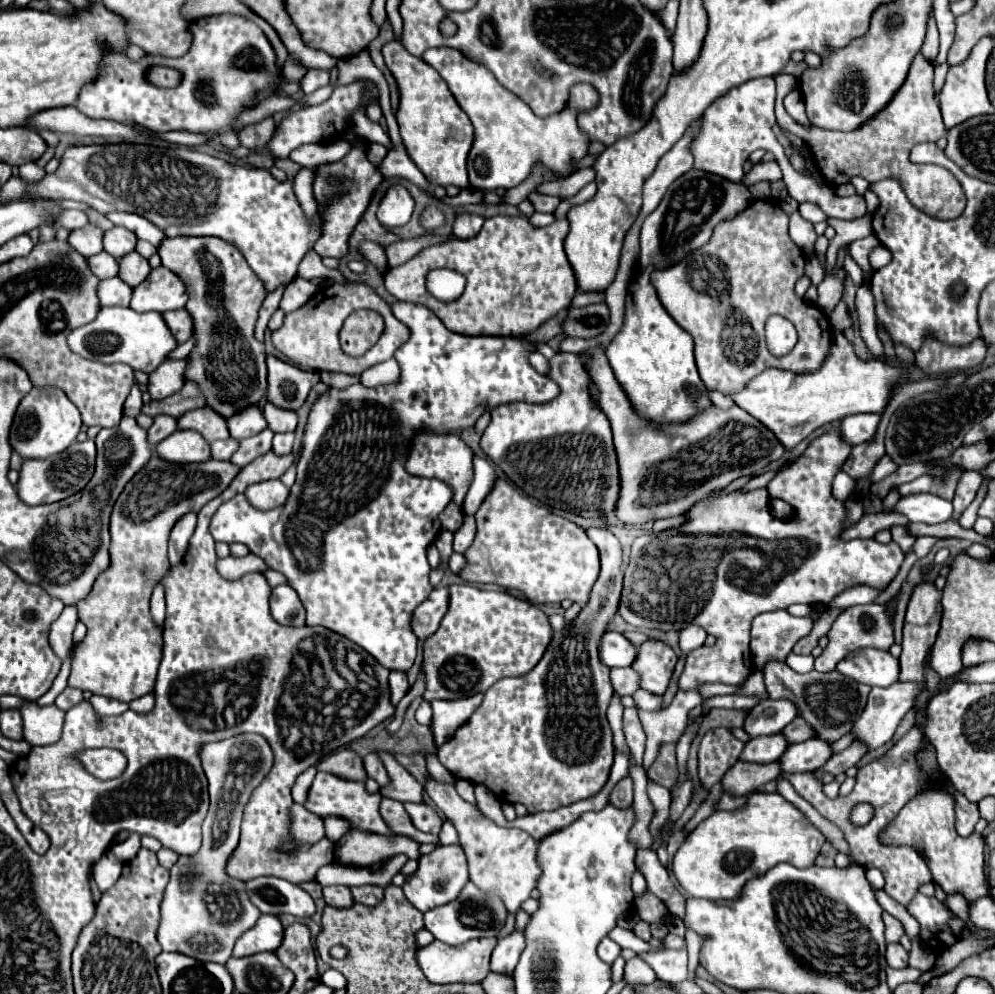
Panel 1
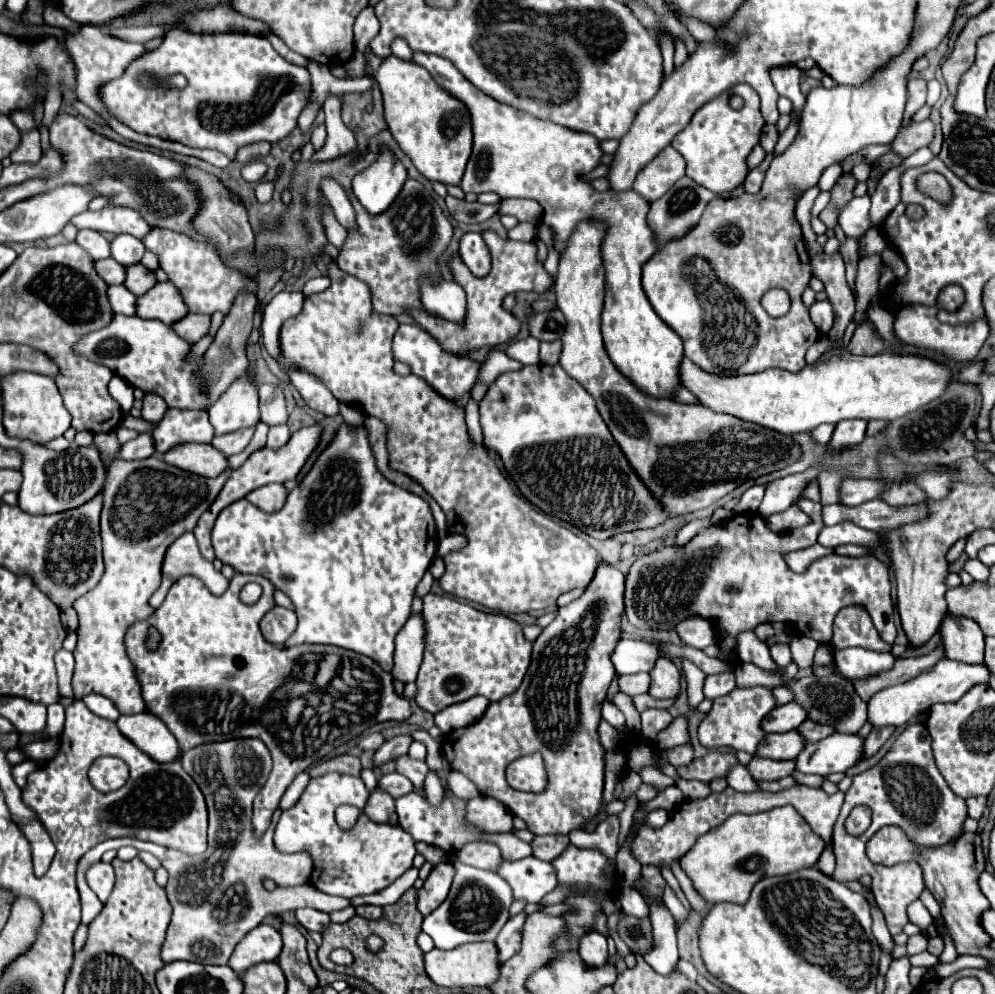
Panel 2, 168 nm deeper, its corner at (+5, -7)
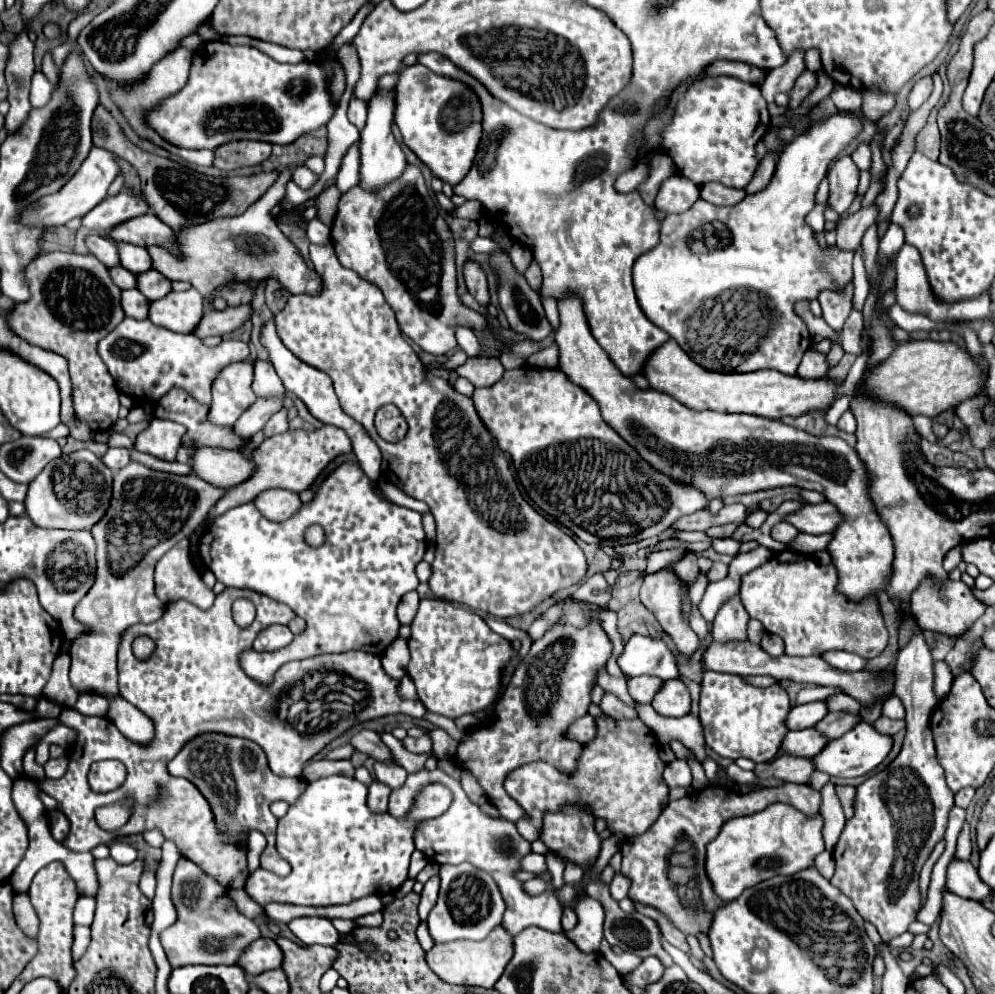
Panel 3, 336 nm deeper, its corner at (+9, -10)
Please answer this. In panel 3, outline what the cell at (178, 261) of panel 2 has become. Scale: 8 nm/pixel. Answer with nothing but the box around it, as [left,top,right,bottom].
[110,213,178,253]

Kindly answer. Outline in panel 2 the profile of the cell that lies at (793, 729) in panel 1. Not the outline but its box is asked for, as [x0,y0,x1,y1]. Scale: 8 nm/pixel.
[798,720,836,742]

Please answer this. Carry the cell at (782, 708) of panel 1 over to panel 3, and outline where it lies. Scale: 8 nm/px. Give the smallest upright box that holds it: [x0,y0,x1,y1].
[784,701,826,729]

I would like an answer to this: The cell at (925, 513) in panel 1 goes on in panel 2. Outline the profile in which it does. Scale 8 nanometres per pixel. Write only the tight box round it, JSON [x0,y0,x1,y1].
[822,500,928,530]

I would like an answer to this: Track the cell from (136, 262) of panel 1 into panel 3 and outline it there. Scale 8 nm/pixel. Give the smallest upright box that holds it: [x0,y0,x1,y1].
[136,269,170,301]

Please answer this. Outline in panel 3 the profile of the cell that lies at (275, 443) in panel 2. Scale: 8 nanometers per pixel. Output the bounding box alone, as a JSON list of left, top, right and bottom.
[264,409,288,437]

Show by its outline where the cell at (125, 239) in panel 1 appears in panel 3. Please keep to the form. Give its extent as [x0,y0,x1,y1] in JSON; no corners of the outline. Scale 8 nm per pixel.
[118,243,152,275]

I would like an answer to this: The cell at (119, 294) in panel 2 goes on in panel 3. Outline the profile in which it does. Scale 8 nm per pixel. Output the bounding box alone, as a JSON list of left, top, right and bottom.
[120,289,150,319]

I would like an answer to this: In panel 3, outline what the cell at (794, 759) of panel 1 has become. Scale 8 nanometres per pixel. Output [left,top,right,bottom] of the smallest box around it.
[812,721,892,777]

